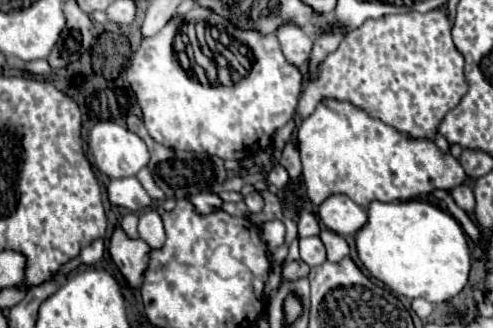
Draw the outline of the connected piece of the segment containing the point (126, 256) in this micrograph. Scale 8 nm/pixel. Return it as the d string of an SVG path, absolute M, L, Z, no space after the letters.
M116 227L110 237L110 257L122 271L132 287L140 287L148 265L148 243L142 239L130 239L122 227Z

